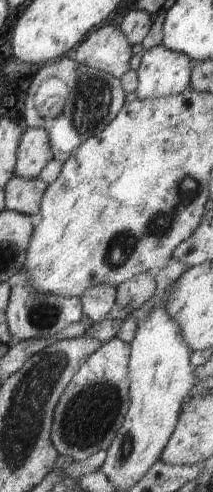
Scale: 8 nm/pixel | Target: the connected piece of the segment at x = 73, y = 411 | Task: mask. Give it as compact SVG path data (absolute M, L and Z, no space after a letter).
M116 337L81 366L55 406L51 441L58 454L80 461L101 450L108 451L129 411L129 360L130 344Z

